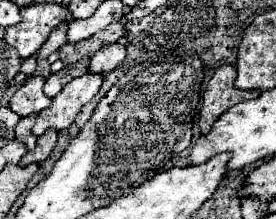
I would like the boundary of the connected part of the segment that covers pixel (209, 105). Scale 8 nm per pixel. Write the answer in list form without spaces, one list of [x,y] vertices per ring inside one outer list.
[[[222,64],[210,82],[206,84],[206,90],[202,94],[201,108],[199,110],[198,123],[202,134],[208,134],[212,124],[234,104],[258,98],[260,90],[238,90],[234,86],[236,68],[232,64]]]

